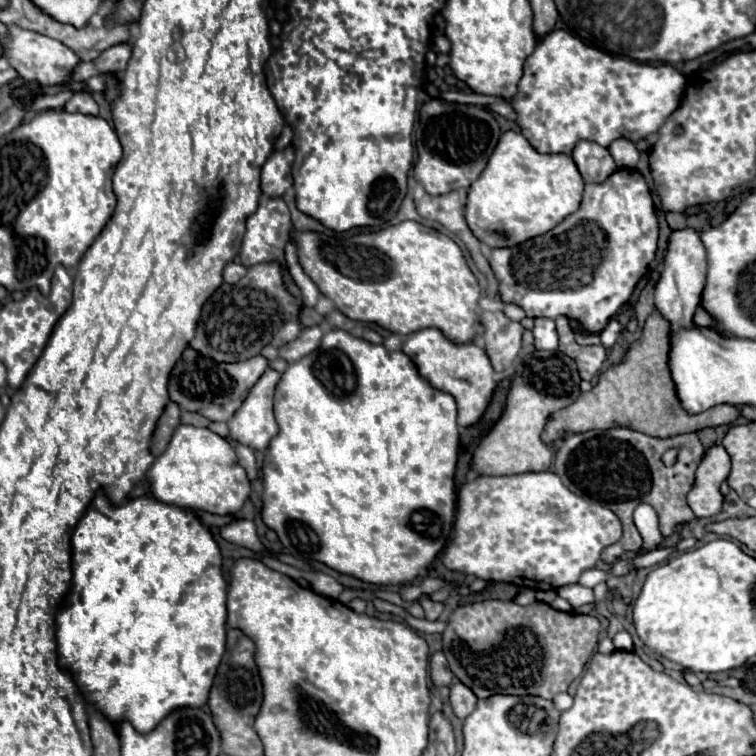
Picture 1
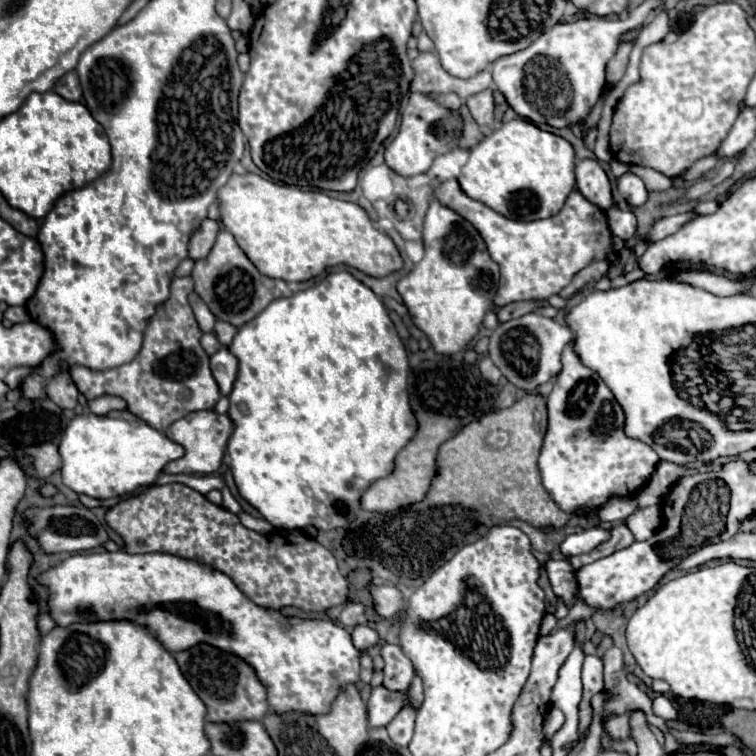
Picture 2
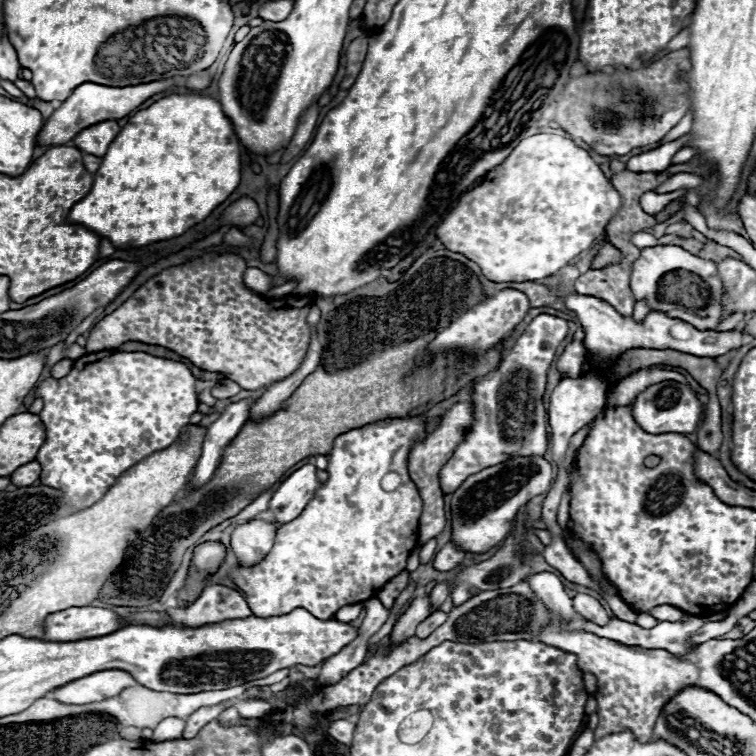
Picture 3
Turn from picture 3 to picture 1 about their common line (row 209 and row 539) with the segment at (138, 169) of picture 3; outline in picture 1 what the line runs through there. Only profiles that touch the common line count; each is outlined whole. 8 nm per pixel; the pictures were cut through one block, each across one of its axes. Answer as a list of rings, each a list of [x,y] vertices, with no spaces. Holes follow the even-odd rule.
[[[98,490],[94,502],[88,506],[84,518],[78,522],[72,534],[72,572],[74,572],[74,586],[72,594],[66,598],[64,610],[56,616],[56,640],[58,640],[58,656],[60,666],[74,674],[76,684],[84,692],[88,704],[100,708],[110,722],[128,720],[132,726],[146,734],[150,732],[164,716],[168,716],[174,708],[180,706],[204,706],[208,700],[208,692],[212,688],[212,680],[216,676],[218,664],[224,654],[226,644],[226,578],[222,572],[222,554],[212,536],[212,532],[202,524],[200,516],[174,506],[164,504],[152,496],[140,496],[126,500],[124,504],[114,504],[104,490]]]

